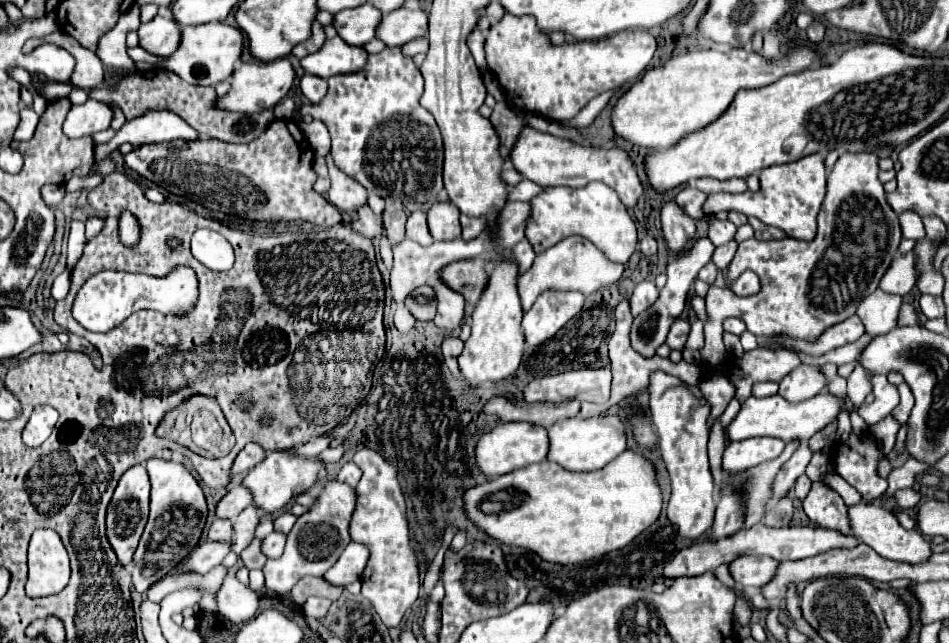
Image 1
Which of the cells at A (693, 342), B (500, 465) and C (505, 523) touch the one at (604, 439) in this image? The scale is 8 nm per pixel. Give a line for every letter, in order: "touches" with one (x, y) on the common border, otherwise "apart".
A: apart
B: touches (548, 443)
C: touches (587, 470)

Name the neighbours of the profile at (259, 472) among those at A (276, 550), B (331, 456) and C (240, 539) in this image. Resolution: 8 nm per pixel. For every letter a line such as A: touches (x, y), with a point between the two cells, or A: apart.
A: apart
B: touches (319, 461)
C: touches (257, 508)

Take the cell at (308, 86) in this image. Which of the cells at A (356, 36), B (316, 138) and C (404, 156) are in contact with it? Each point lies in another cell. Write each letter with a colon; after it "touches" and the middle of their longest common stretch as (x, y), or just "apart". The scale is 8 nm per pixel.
A: apart
B: apart
C: touches (322, 99)

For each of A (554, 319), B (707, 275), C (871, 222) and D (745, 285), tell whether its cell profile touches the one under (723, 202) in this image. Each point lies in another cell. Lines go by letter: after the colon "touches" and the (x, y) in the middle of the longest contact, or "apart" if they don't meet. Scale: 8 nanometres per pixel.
A: apart
B: apart
C: touches (817, 218)
D: apart

